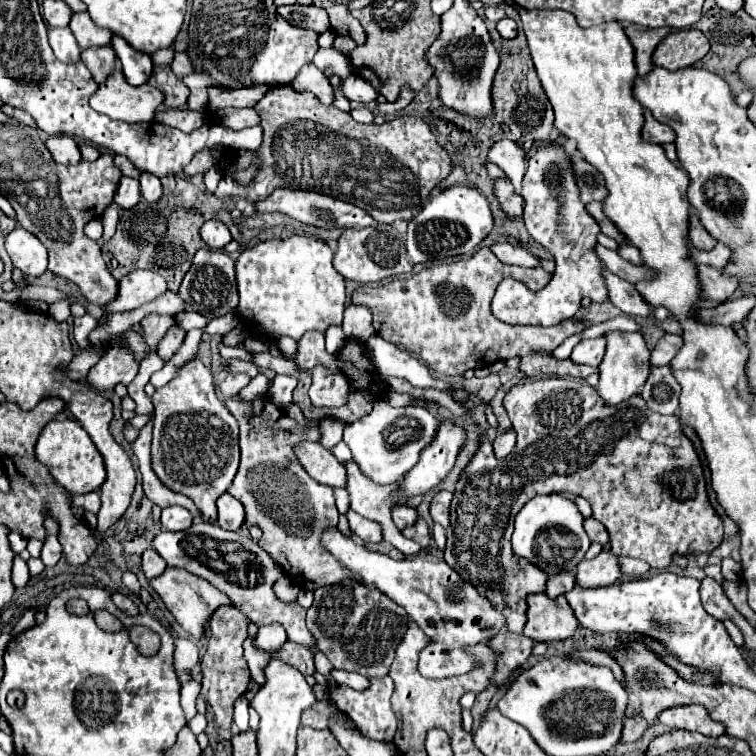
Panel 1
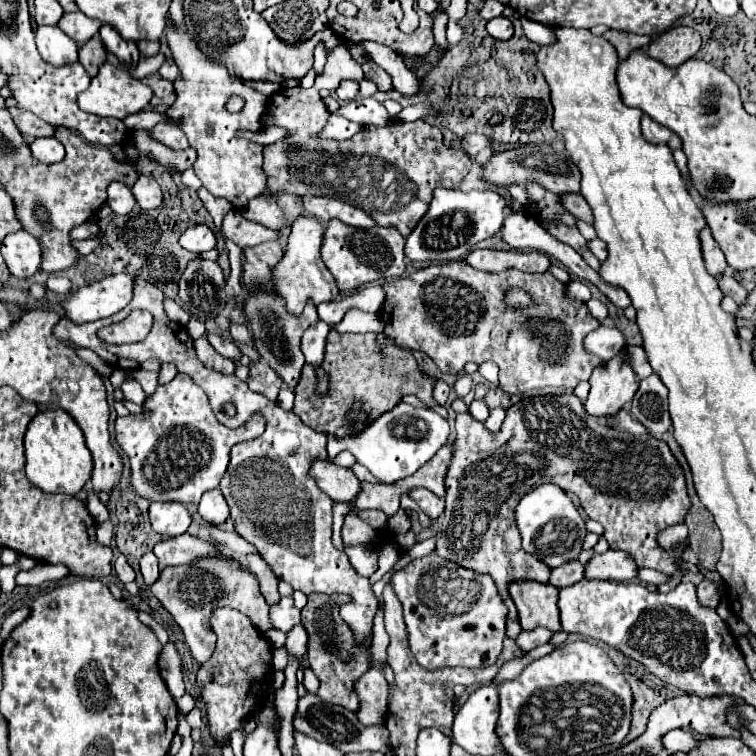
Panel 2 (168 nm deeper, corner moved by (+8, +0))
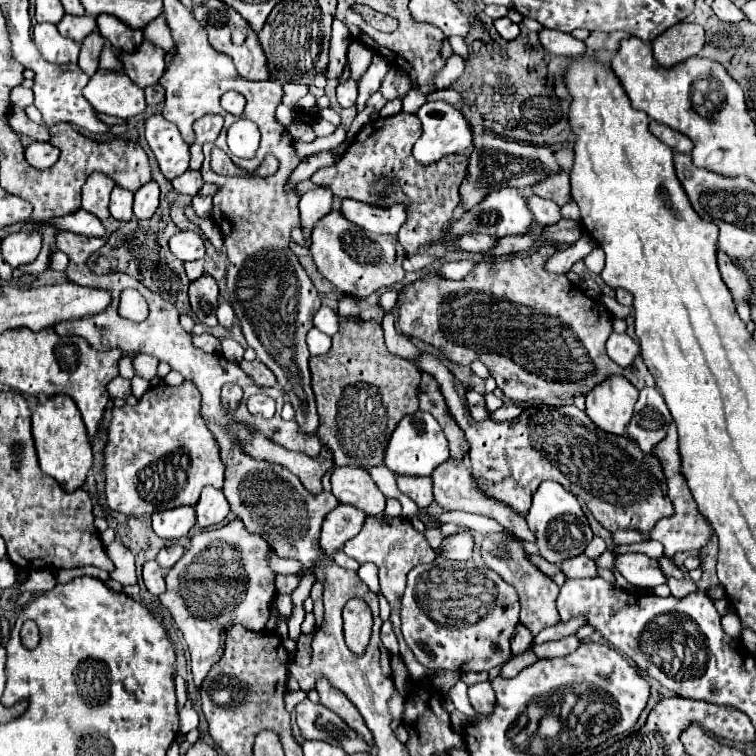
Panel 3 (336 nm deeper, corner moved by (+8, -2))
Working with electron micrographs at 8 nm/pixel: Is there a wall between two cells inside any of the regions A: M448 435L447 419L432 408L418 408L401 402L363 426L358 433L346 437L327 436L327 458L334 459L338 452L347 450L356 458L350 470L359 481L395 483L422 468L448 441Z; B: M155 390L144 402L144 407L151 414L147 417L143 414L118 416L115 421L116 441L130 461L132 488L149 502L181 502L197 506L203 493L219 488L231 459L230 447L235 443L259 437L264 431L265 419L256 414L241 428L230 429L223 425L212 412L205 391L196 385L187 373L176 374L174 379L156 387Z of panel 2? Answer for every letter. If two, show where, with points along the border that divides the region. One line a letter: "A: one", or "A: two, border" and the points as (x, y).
A: two, border (356, 462), (362, 464), (381, 481)
B: one

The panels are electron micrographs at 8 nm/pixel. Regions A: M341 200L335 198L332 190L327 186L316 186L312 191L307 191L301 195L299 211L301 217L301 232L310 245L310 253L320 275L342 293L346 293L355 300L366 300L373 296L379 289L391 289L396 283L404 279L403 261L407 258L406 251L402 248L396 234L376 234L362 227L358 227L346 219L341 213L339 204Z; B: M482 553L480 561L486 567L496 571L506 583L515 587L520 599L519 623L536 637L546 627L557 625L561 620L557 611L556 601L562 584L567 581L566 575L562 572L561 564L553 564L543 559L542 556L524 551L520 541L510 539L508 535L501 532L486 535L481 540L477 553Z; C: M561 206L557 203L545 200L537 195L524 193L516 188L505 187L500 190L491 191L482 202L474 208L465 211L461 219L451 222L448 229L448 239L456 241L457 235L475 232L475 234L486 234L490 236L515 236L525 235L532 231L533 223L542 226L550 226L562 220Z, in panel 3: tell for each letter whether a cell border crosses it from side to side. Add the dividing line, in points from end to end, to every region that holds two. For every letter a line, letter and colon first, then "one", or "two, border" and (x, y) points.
A: two, border (335, 198), (332, 201), (331, 209), (313, 225), (308, 240)
B: two, border (529, 555), (528, 557), (560, 586)
C: two, border (526, 193), (524, 198), (535, 221)

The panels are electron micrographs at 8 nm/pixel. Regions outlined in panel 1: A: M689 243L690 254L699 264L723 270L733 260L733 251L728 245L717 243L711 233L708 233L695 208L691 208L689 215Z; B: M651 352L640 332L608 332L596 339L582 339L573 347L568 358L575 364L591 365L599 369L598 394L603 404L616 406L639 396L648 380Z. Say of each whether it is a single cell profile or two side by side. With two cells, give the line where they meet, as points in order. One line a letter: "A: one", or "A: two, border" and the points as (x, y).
A: two, border (717, 243), (713, 249), (708, 251), (691, 246)
B: two, border (603, 335), (606, 346), (598, 367)

